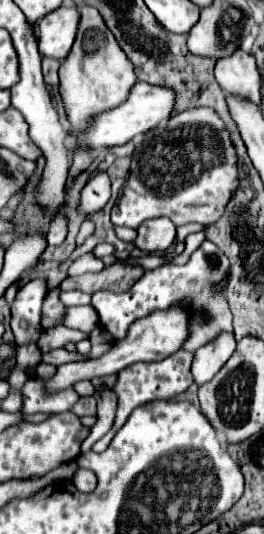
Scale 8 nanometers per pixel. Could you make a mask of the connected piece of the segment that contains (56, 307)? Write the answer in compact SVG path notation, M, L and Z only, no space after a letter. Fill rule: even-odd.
M59 286L54 288L44 300L42 308L42 328L54 328L59 326L66 307L59 299L61 289Z

